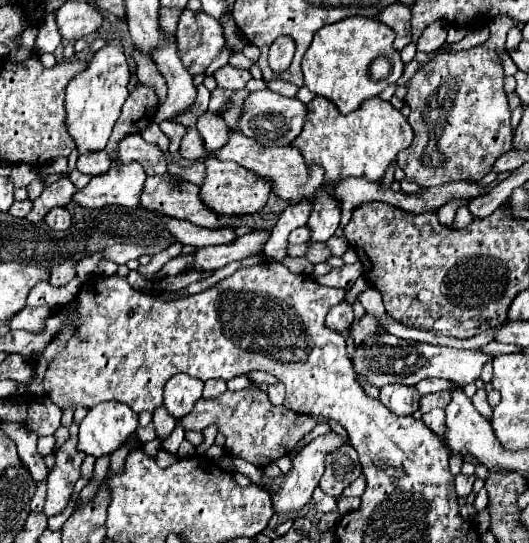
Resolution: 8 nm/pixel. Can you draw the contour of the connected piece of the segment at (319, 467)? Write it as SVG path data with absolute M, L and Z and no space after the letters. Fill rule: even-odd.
M327 433L313 439L295 455L289 473L283 475L281 487L271 499L275 513L293 513L311 501L313 491L317 489L323 475L325 455L343 443L345 441L339 435Z

